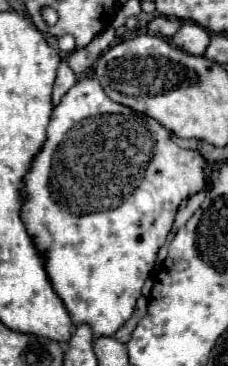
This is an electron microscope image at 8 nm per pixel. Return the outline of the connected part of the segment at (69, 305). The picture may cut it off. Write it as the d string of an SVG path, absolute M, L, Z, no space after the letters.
M83 77L83 79L77 81L77 85L73 85L73 89L69 89L69 93L65 93L65 97L53 109L53 115L49 119L47 139L45 139L43 147L37 151L37 155L33 157L31 167L23 177L21 217L25 221L27 233L33 239L37 251L45 259L45 271L49 275L49 281L51 281L55 293L61 297L61 301L63 301L65 309L69 311L73 323L79 323L79 325L87 323L93 329L95 337L113 335L121 325L125 325L125 321L131 317L131 313L135 309L135 301L141 297L141 287L143 287L145 279L151 275L157 251L159 251L161 243L165 241L165 237L167 237L167 233L169 233L169 229L173 225L173 219L175 219L175 213L179 209L179 203L185 197L191 197L193 193L197 193L197 191L201 191L205 187L205 181L207 181L205 167L207 165L209 163L201 157L201 153L191 151L191 149L181 149L171 139L171 131L165 129L161 123L157 123L155 119L151 119L151 117L147 117L143 113L137 113L137 111L133 111L133 109L129 109L129 107L125 107L121 103L111 101L103 93L101 85L95 79Z

